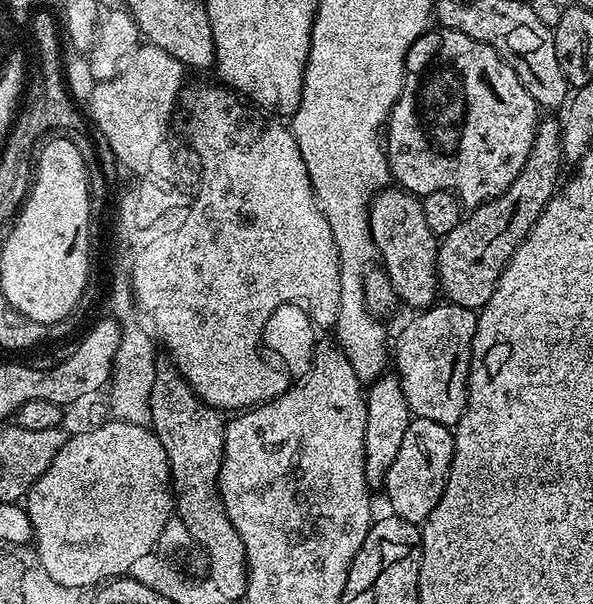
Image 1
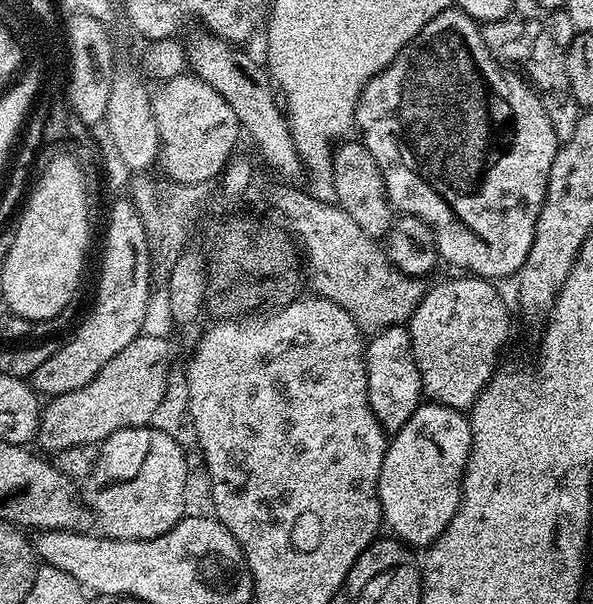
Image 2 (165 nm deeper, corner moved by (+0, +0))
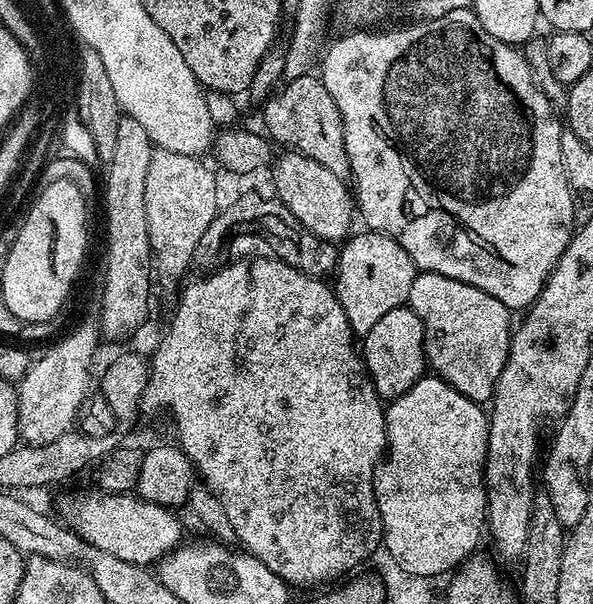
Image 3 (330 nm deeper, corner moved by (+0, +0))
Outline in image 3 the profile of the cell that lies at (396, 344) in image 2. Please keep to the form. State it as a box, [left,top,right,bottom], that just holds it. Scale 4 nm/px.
[362,306,426,401]

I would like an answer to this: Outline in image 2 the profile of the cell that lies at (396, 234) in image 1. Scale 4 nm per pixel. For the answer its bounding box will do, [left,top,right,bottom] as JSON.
[332,138,394,237]

